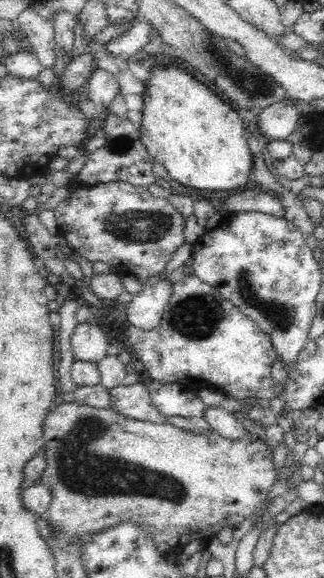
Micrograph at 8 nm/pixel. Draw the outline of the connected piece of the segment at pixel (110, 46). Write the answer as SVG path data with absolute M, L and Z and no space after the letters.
M134 19L130 23L130 27L125 31L119 38L113 39L107 42L106 49L111 51L115 56L122 57L127 61L128 57L140 57L142 56L142 48L145 44L149 43L149 38L151 38L151 30L154 30L154 26L145 19Z

